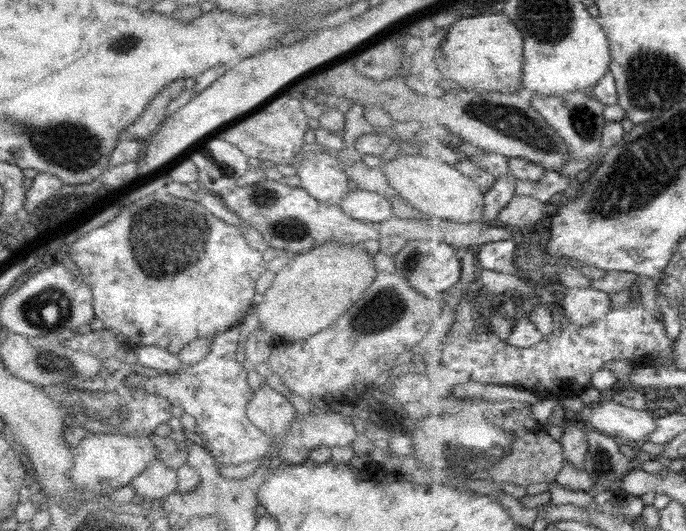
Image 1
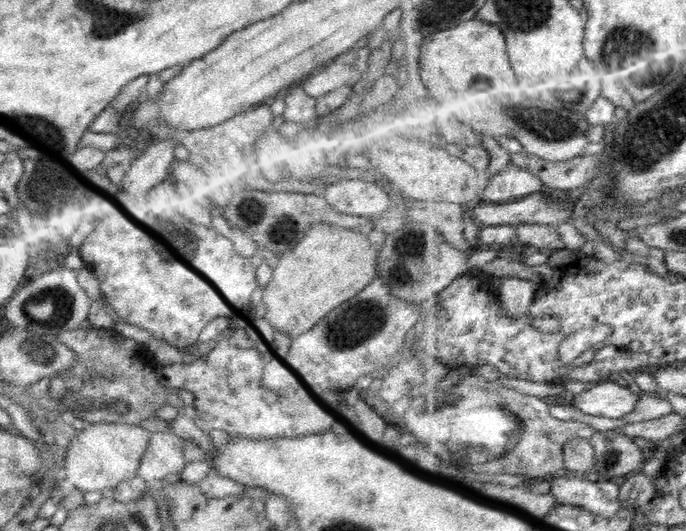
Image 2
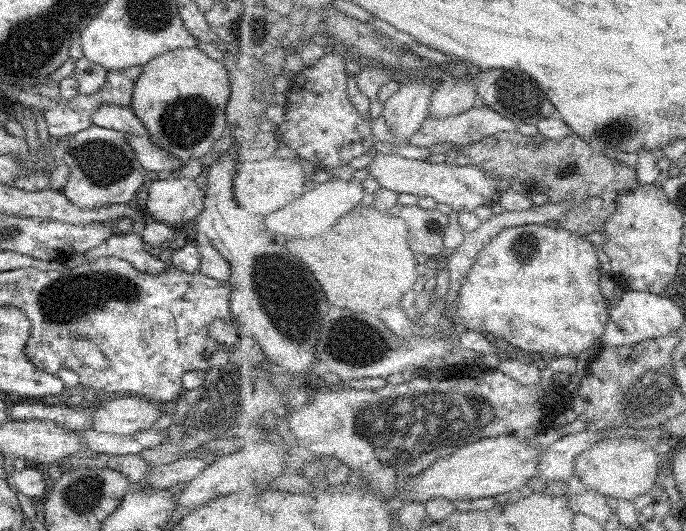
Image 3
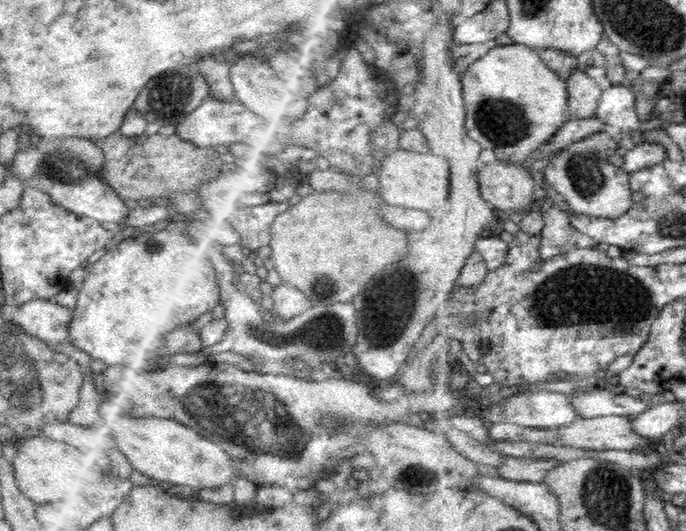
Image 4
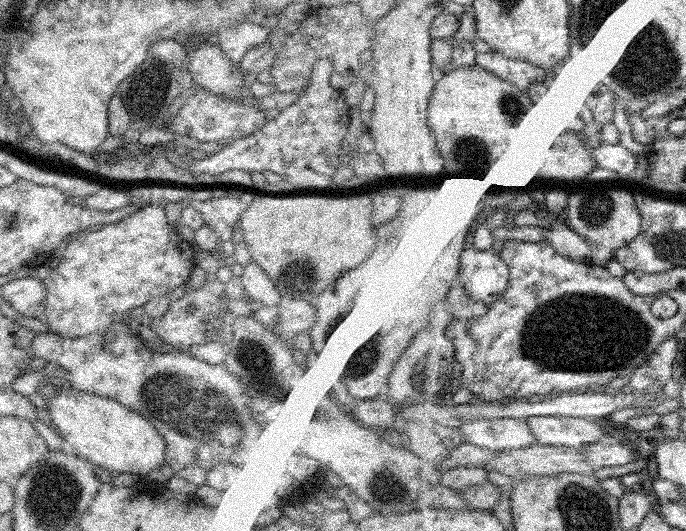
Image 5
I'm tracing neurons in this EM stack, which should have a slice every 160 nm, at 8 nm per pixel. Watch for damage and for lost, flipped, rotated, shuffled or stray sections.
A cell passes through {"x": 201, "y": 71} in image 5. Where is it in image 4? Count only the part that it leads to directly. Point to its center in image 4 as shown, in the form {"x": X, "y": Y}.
{"x": 256, "y": 86}

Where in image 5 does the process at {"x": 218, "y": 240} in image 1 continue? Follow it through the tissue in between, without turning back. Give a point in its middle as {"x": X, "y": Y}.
{"x": 104, "y": 273}

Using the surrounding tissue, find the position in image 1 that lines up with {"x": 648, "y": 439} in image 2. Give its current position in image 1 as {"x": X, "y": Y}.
{"x": 647, "y": 459}

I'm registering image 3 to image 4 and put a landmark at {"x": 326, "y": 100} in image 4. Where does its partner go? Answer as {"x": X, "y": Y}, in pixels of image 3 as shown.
{"x": 361, "y": 106}

